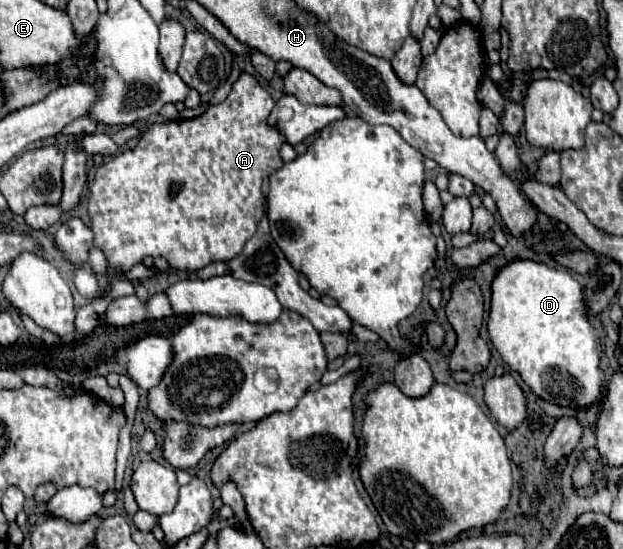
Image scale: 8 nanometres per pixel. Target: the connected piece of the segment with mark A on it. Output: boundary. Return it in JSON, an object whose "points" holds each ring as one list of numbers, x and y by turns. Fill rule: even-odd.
{"points":[[242,73,228,97,218,105,210,105,204,115,152,123,140,135,134,149,110,157,96,171,88,199,94,245,100,247,118,269,130,269,130,265,152,255,164,257,172,269,198,271,208,263,230,261,242,253,246,241,256,233,264,217,266,197,262,193,262,181,284,165,280,147,286,143,286,137,268,123,274,105,276,101,256,77]]}

